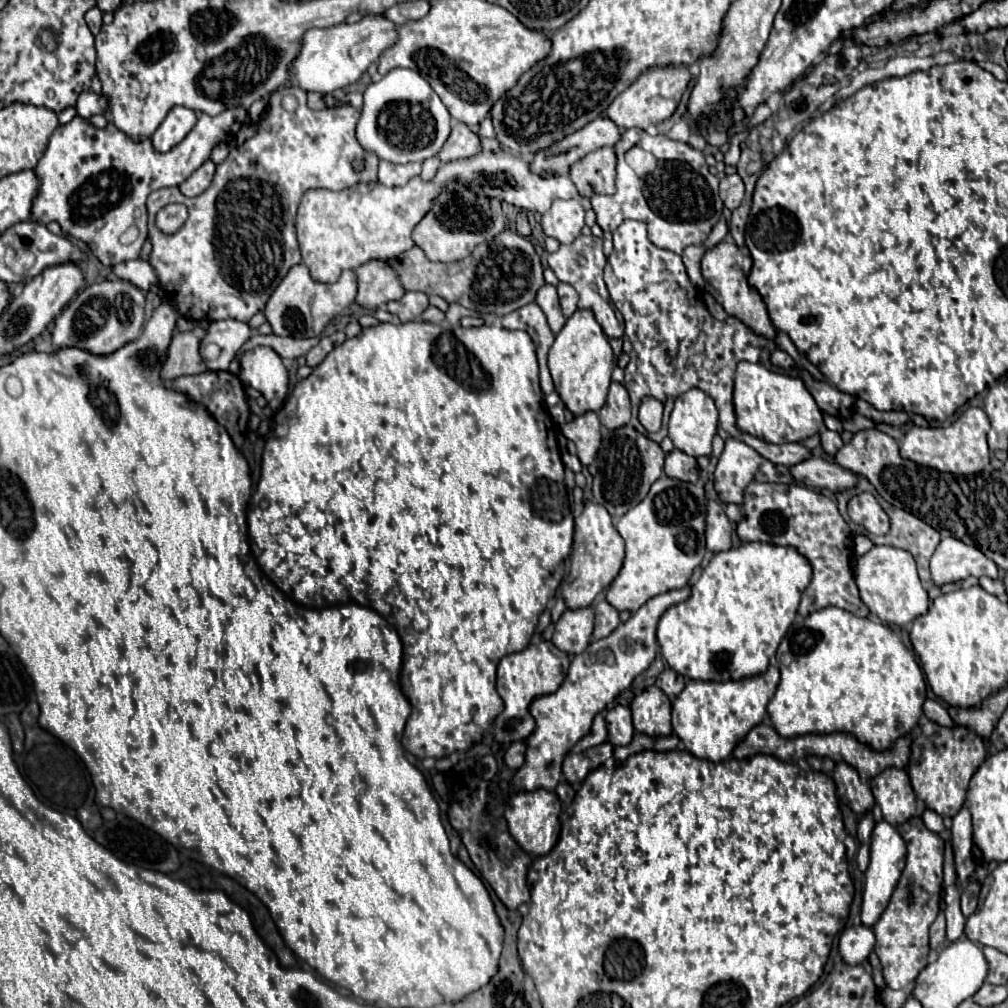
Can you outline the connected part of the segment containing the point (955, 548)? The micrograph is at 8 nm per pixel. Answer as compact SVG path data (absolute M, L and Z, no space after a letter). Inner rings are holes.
M945 537L937 545L931 557L931 577L939 587L943 583L953 583L965 577L999 577L999 569L989 557L985 557L977 547L965 545L955 537Z

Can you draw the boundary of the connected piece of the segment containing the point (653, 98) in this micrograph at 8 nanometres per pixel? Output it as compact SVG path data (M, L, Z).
M653 67L645 71L633 85L629 85L623 93L619 93L613 103L601 113L601 117L611 119L619 129L631 129L641 127L647 129L649 125L657 125L673 115L677 109L681 95L687 89L687 83L691 79L691 73L687 67Z

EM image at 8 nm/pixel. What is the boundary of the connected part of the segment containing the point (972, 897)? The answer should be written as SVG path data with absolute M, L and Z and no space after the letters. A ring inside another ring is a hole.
M969 881L961 893L961 911L965 917L969 917L977 909L977 899L979 899L979 883Z

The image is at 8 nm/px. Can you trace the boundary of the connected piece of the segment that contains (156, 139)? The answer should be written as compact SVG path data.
M175 105L163 123L157 127L157 131L151 135L151 145L157 153L167 153L175 145L179 145L187 133L193 129L197 121L197 113L193 109L187 109L183 105Z

